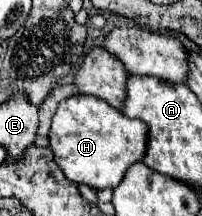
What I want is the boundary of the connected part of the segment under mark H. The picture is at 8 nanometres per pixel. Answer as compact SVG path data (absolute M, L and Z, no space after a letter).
M79 94L59 104L53 116L49 140L55 162L71 182L103 190L119 186L125 170L145 158L147 124L127 118L121 110L101 98Z

